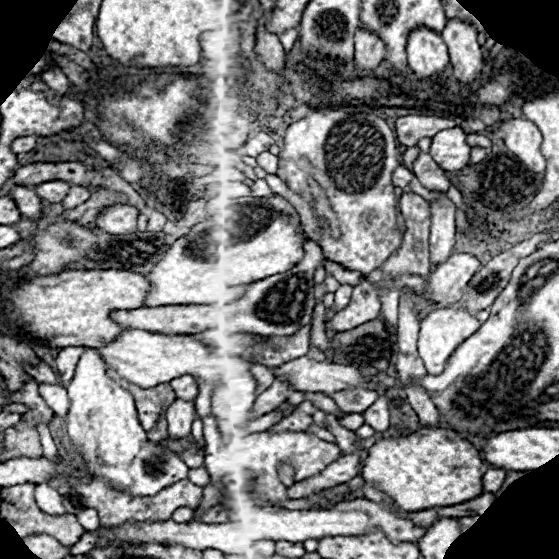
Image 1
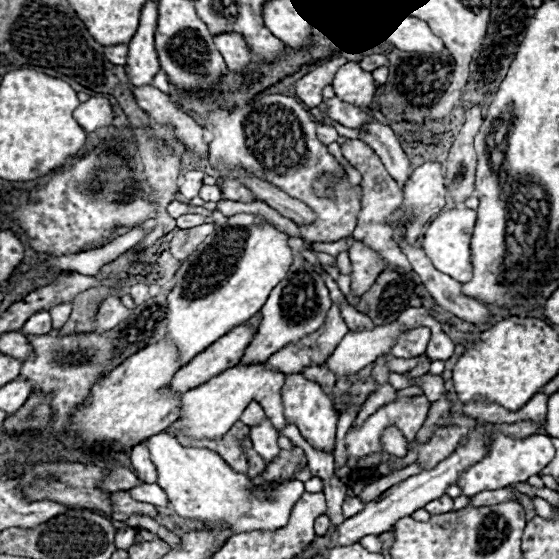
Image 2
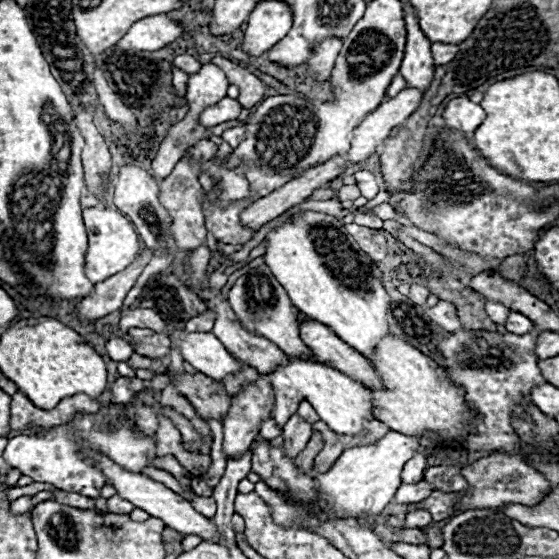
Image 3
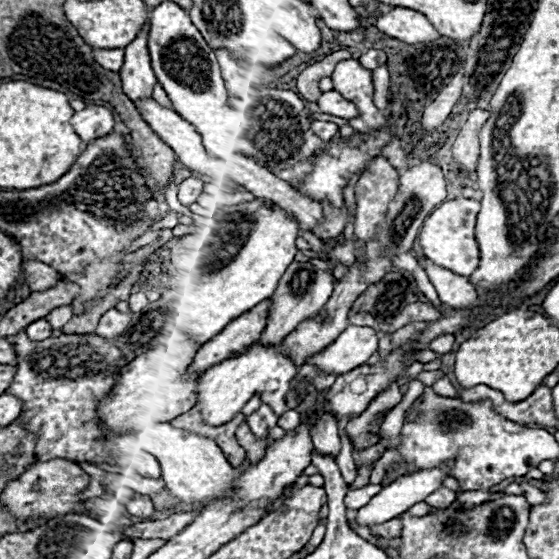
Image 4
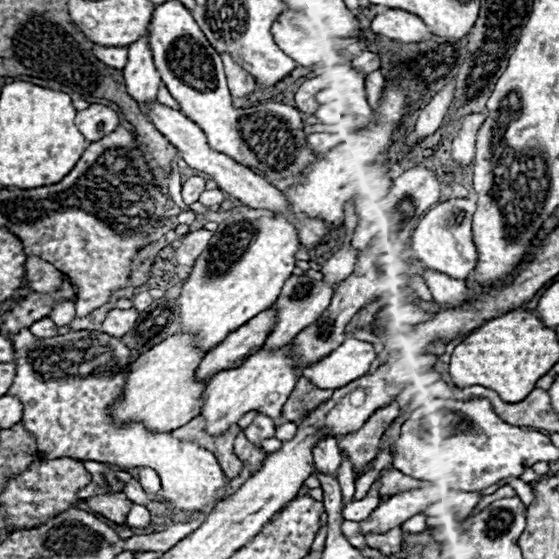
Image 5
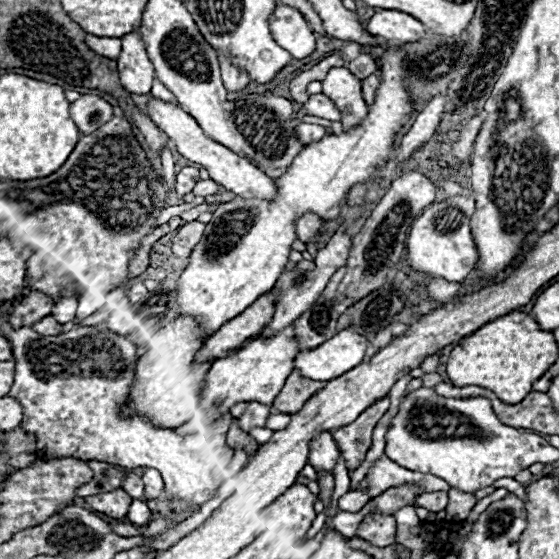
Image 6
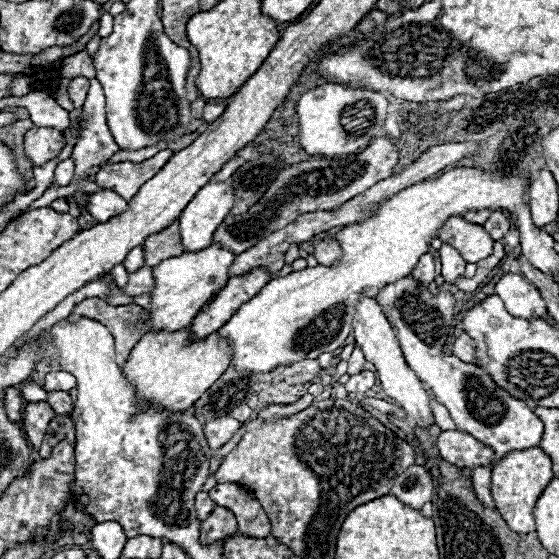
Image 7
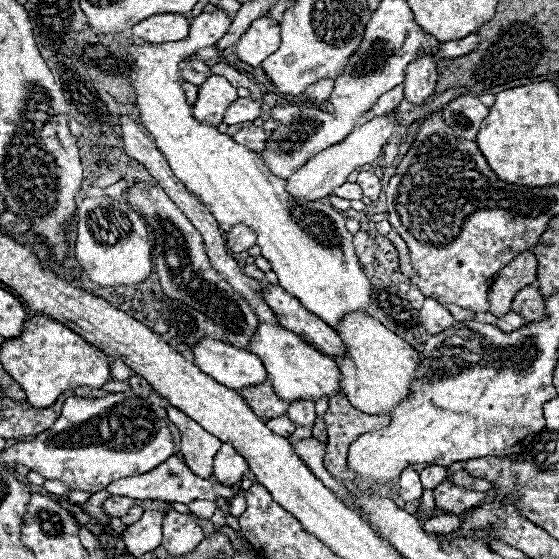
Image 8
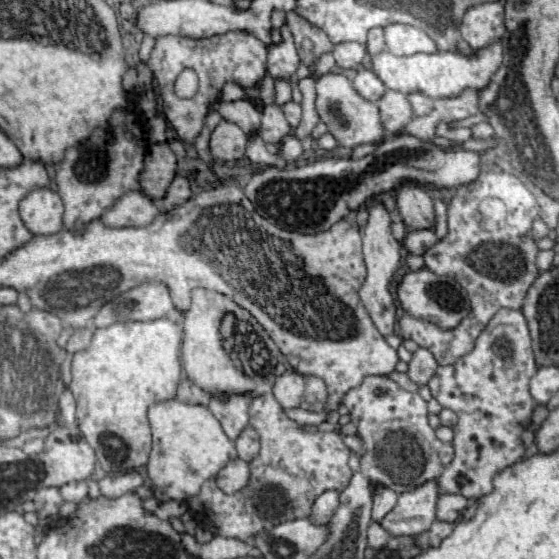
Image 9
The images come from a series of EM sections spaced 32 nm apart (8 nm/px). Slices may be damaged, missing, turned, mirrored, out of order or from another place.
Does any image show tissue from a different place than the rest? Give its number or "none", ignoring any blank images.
9

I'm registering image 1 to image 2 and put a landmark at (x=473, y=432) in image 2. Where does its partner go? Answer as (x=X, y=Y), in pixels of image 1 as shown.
(x=357, y=506)

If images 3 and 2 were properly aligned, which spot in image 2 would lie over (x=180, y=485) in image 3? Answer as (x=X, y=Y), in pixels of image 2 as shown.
(x=378, y=485)

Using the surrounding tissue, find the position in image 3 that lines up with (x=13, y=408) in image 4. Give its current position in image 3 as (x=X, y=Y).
(x=542, y=401)

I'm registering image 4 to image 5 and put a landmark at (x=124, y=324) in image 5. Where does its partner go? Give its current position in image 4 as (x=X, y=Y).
(x=119, y=326)

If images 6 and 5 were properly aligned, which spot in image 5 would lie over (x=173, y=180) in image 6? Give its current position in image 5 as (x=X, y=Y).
(x=179, y=189)

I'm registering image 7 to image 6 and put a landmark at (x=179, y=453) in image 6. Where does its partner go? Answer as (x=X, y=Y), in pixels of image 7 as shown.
(x=96, y=359)

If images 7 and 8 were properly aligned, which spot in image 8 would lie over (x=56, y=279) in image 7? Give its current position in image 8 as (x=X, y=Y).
(x=310, y=500)

